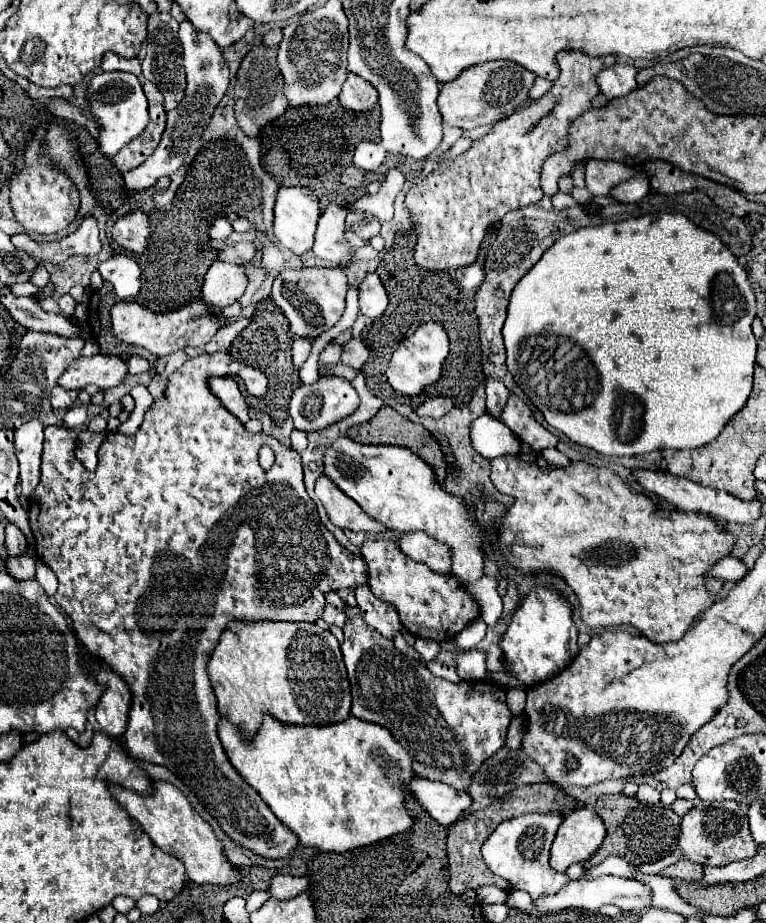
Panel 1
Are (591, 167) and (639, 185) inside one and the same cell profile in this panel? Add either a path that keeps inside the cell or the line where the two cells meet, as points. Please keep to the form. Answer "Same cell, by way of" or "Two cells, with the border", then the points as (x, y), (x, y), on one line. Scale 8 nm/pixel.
Two cells, with the border (611, 196), (615, 187), (639, 175), (642, 170)

